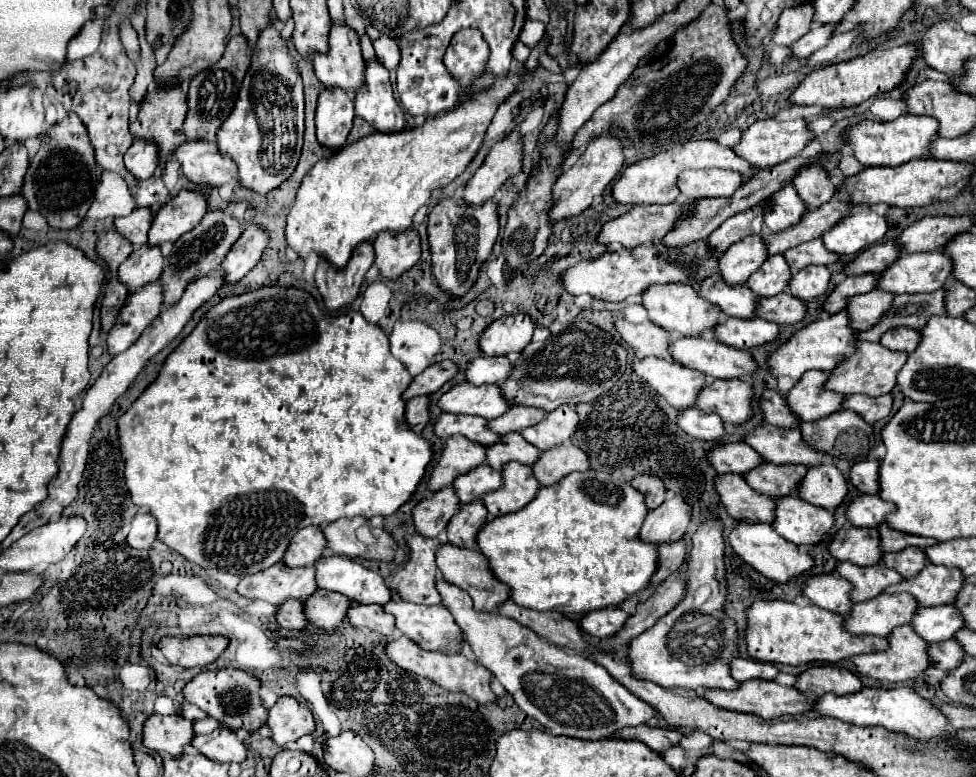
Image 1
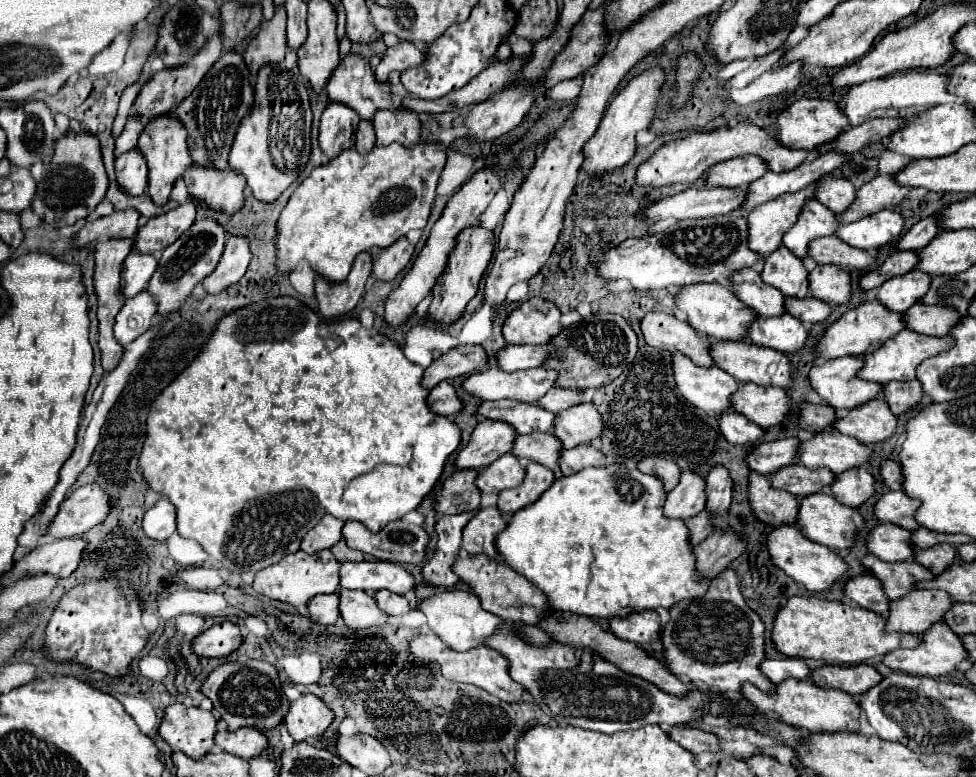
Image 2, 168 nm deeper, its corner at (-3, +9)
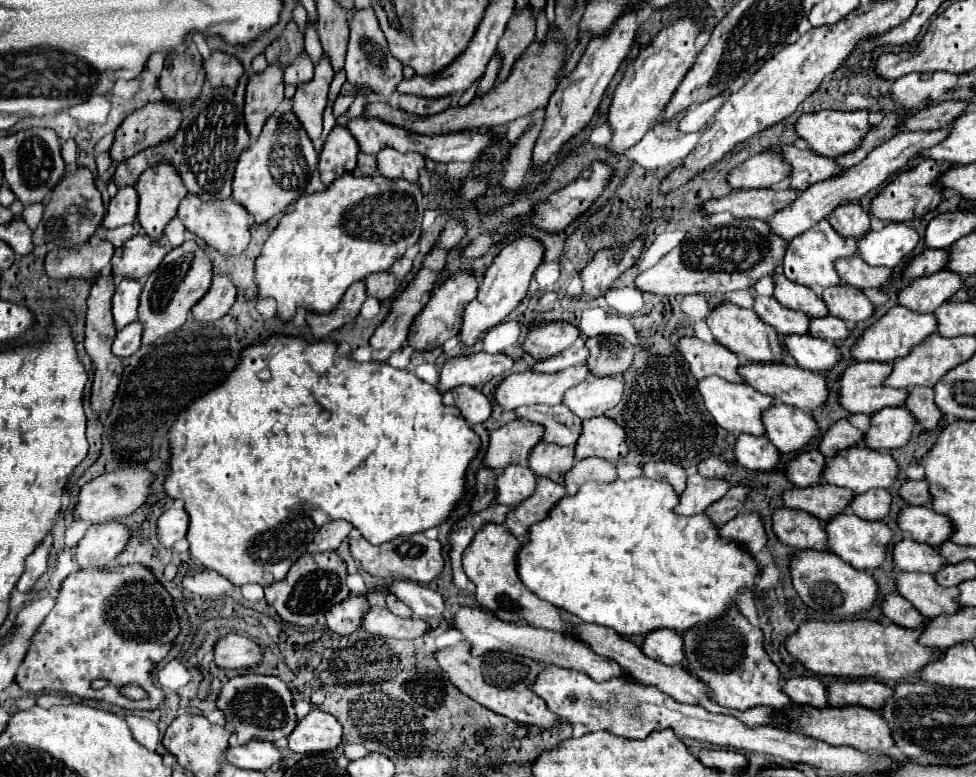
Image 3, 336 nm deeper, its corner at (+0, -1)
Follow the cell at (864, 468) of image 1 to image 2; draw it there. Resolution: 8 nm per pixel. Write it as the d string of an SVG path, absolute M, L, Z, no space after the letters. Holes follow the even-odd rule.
M892 460L882 462L880 474L882 474L882 478L884 478L884 484L886 484L890 490L902 490L904 476L902 476L900 462L892 462Z

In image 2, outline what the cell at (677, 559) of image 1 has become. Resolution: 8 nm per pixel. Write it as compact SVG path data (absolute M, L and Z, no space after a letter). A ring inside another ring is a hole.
M702 510L692 520L686 520L686 526L690 528L690 540L692 540L692 544L700 544L714 530L714 526L712 526L712 514L708 510Z

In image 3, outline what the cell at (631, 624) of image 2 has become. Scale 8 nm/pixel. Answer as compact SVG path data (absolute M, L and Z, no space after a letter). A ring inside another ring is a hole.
M659 628L659 630L651 630L649 634L645 634L641 652L661 664L671 664L671 666L685 660L681 636L669 628Z

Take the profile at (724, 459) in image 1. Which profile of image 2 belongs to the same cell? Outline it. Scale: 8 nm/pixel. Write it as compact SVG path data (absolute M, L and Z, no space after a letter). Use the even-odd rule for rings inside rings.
M784 438L776 442L766 442L754 448L748 456L748 466L760 474L772 474L784 466L792 466L798 460L798 438Z

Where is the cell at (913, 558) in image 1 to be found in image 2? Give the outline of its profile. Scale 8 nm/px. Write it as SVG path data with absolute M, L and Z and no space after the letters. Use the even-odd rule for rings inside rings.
M940 544L928 550L918 550L916 552L916 562L926 566L932 574L938 576L938 572L944 572L952 566L952 562L956 560L956 546L952 544Z

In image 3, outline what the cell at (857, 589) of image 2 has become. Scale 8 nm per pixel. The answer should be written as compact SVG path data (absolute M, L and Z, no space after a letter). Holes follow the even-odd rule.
M895 592L883 596L879 608L885 618L903 628L921 628L921 622L925 622L925 616L917 614L917 610L913 610L913 606L909 606L909 602Z

